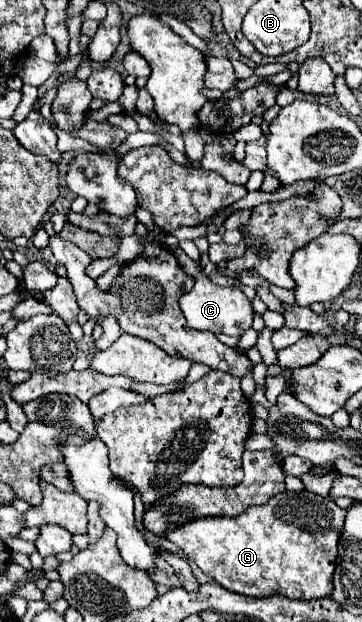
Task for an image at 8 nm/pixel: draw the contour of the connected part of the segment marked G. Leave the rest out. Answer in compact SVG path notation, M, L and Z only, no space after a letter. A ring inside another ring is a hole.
M284 491L270 499L266 505L250 507L238 517L204 517L166 533L184 555L194 561L206 575L228 591L236 591L248 597L284 595L290 599L320 599L332 593L332 573L336 567L338 533L342 531L346 509L340 509L334 501L324 499L310 491Z

